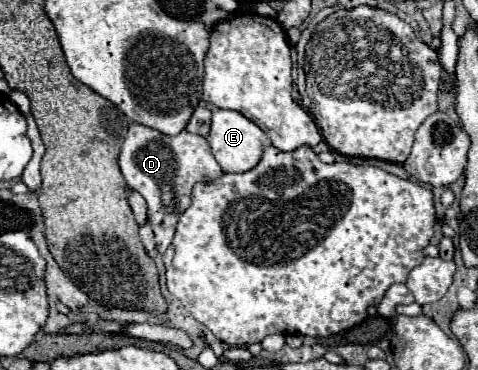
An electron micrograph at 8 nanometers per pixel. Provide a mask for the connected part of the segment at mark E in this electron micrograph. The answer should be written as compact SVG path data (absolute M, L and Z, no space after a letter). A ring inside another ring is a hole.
M214 109L212 131L208 135L208 143L212 147L212 155L216 157L224 173L244 173L244 171L254 169L254 165L258 165L258 161L262 159L264 147L270 145L270 139L256 123L246 119L242 113Z

